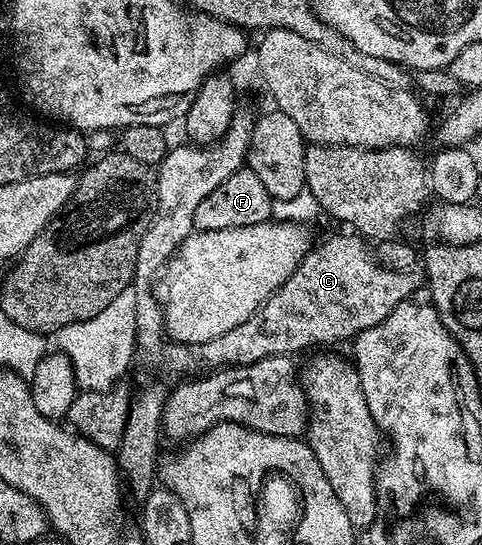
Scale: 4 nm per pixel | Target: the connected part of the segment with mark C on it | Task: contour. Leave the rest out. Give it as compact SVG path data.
M359 234L328 235L308 250L306 257L290 273L290 277L267 301L256 310L242 325L201 343L169 342L162 352L164 367L176 377L195 377L209 371L219 371L221 367L249 367L275 355L295 356L303 347L312 347L315 343L340 343L343 339L355 340L361 331L370 329L375 323L386 321L399 303L411 300L412 295L422 287L422 279L415 270L406 273L394 273L377 264L375 254L369 244Z

